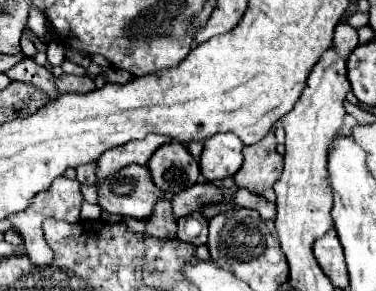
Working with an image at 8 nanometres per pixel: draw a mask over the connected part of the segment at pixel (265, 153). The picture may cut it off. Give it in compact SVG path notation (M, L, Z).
M273 125L269 135L261 139L261 143L255 143L253 147L243 147L243 165L235 173L235 183L239 189L261 195L265 189L271 189L273 183L279 179L283 155L277 153L275 127L277 125Z

